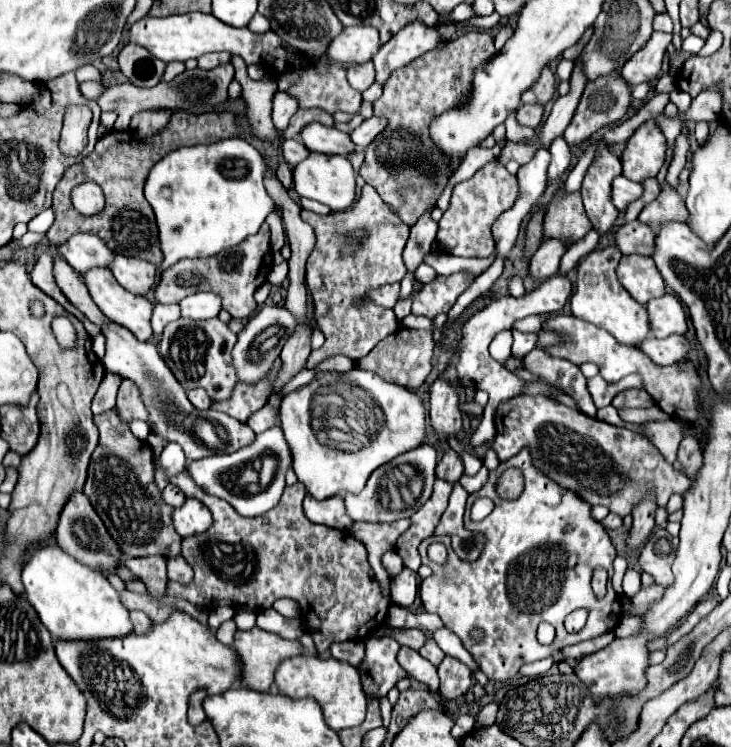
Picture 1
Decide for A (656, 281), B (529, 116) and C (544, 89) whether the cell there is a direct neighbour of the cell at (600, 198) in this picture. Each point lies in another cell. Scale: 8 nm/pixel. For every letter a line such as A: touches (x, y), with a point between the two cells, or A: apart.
A: apart
B: apart
C: apart

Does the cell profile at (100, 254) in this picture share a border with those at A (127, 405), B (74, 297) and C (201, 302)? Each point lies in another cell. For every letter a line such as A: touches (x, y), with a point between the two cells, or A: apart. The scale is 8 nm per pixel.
A: apart
B: touches (69, 263)
C: apart

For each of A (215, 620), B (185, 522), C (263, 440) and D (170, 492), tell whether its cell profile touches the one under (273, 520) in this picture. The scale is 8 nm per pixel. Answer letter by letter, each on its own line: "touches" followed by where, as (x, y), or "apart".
A: touches (223, 606)
B: touches (206, 507)
C: touches (230, 503)
D: touches (178, 488)

